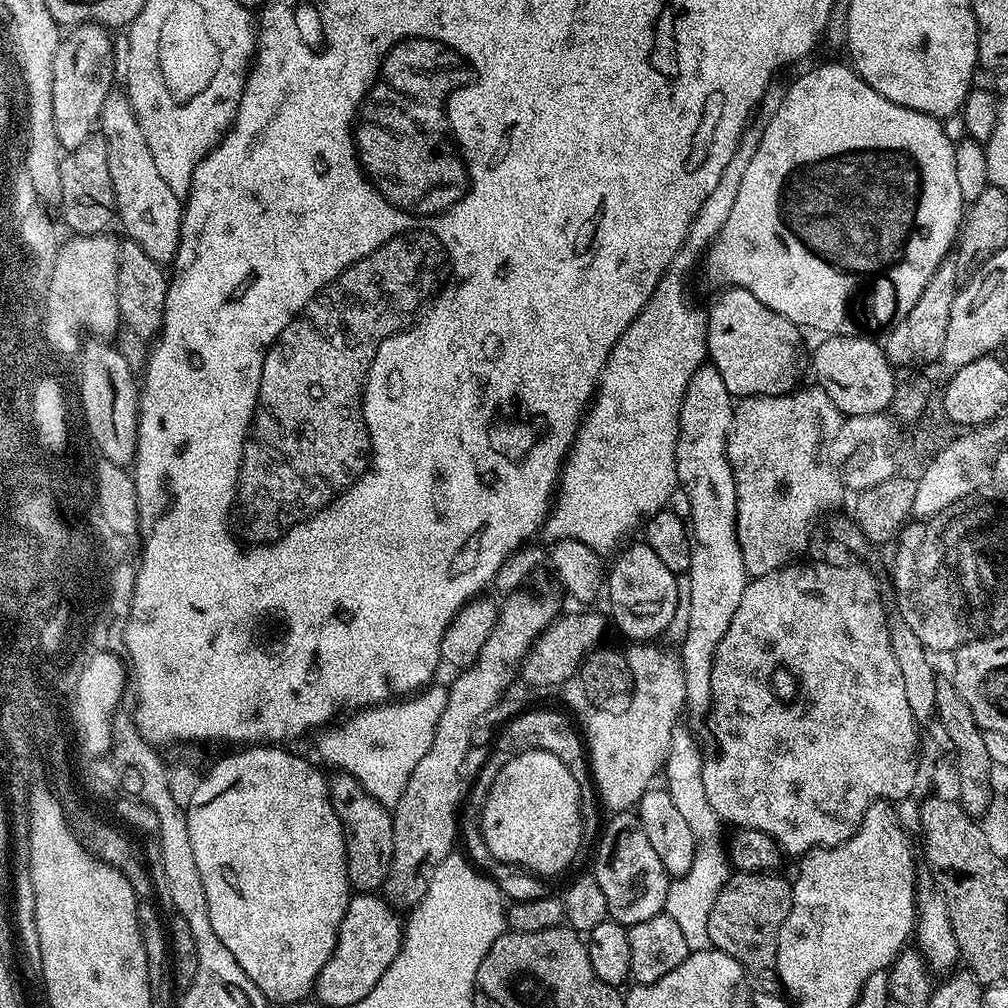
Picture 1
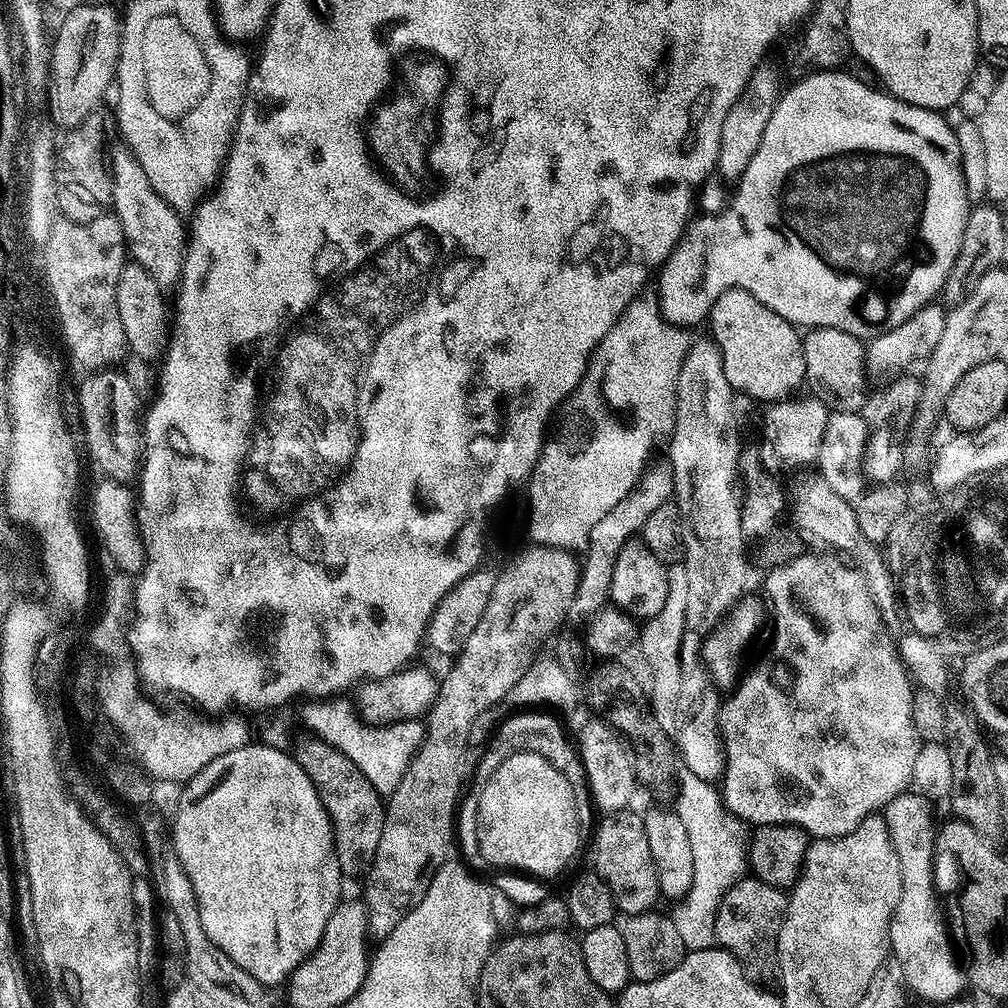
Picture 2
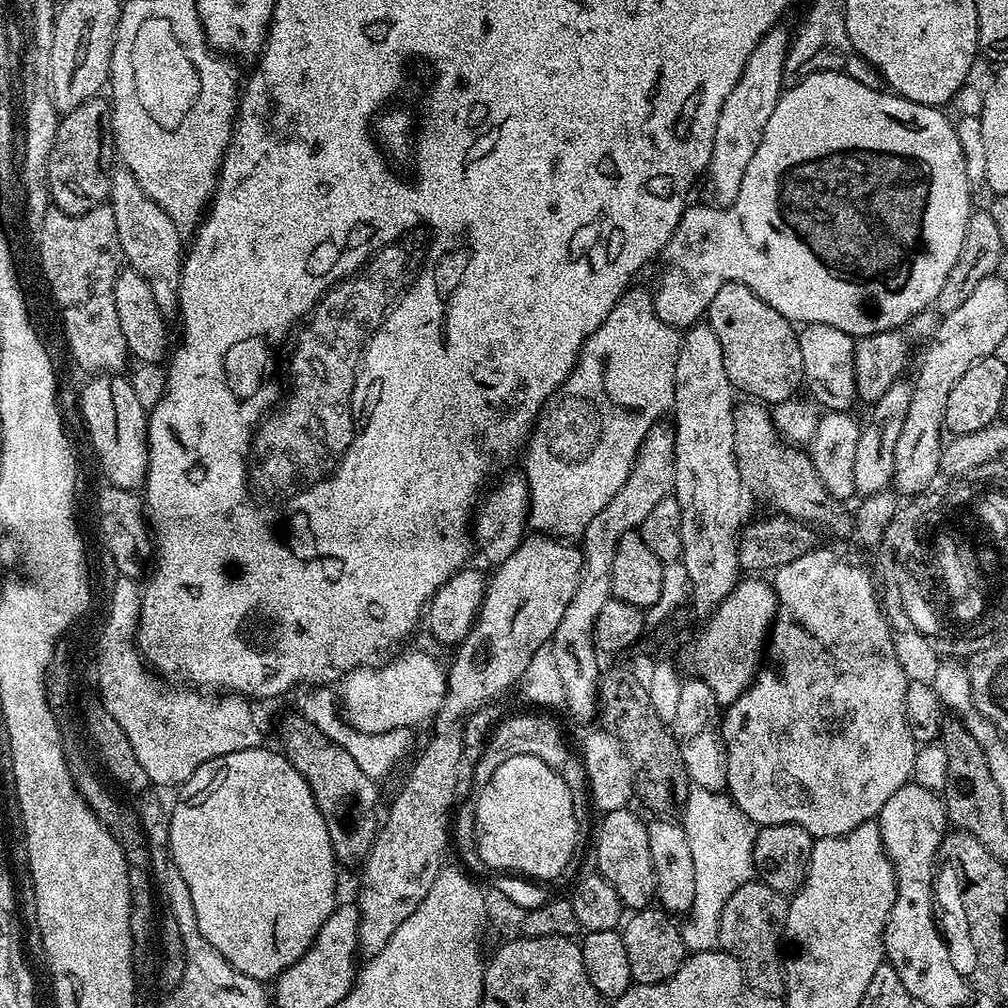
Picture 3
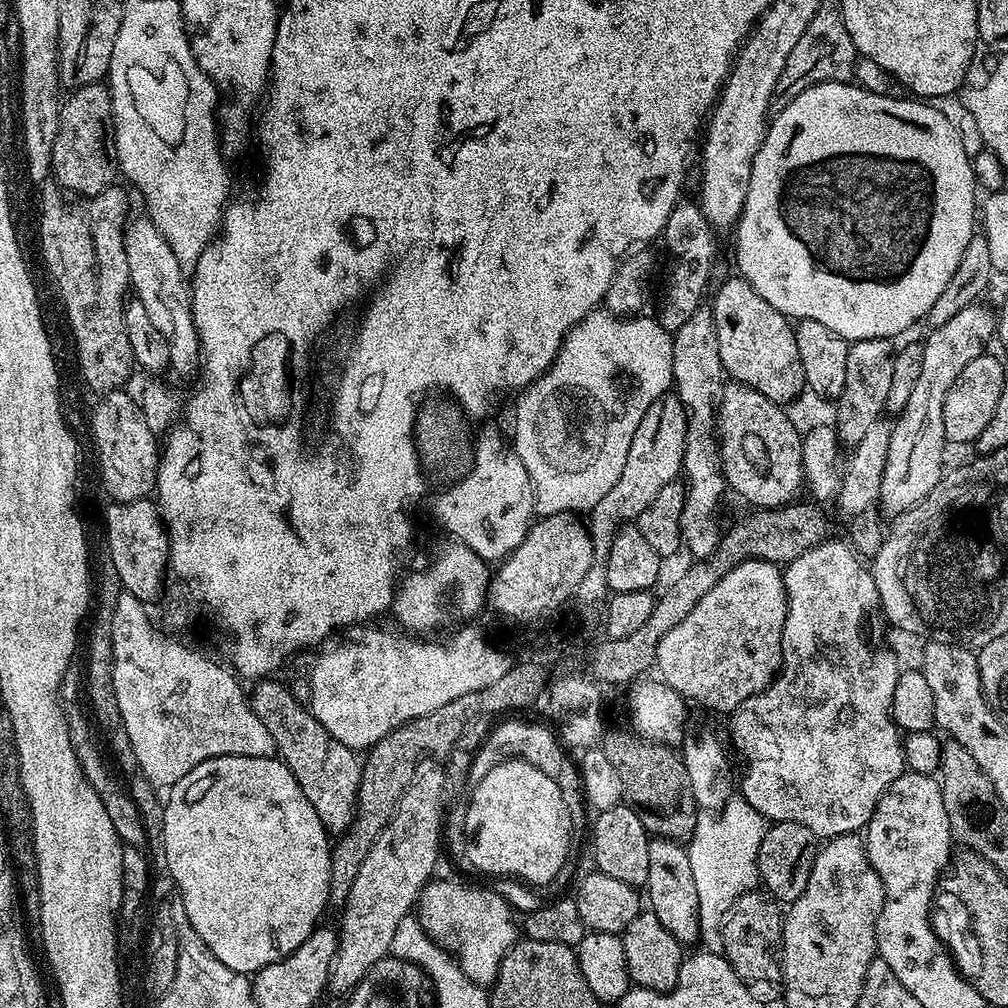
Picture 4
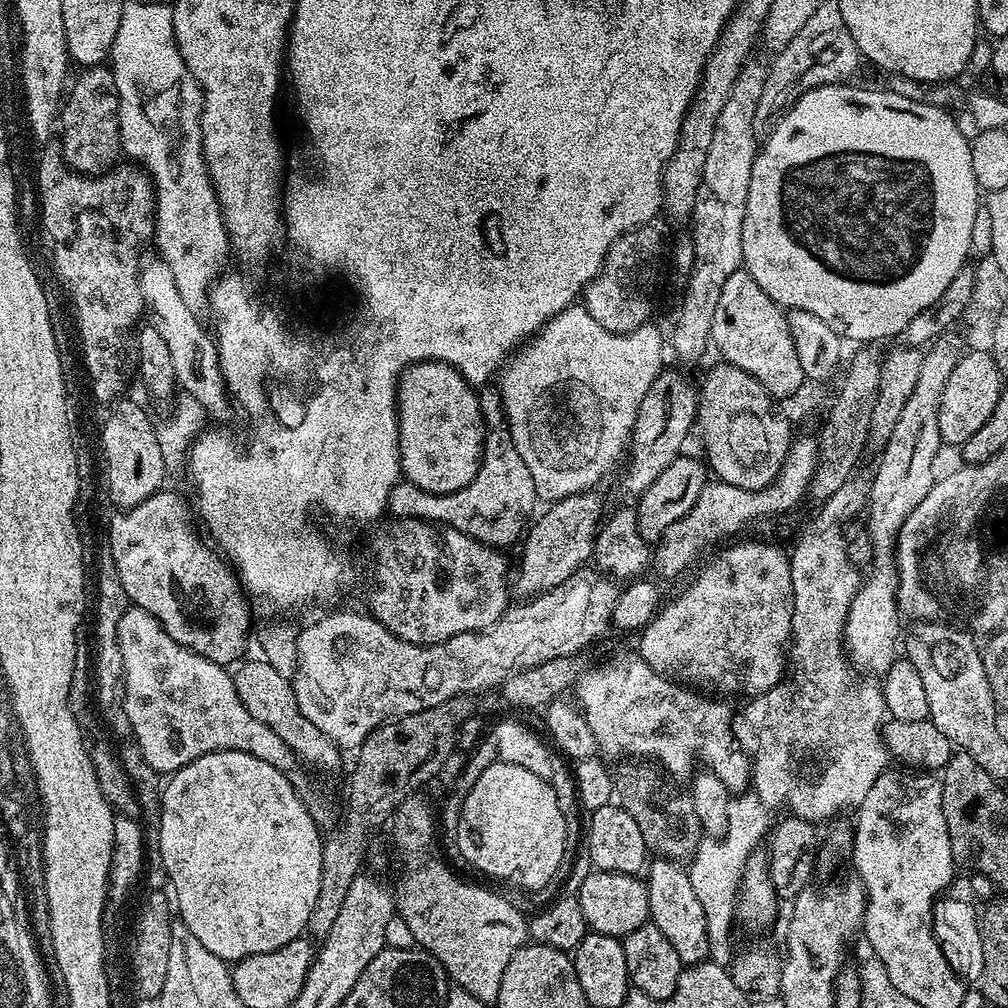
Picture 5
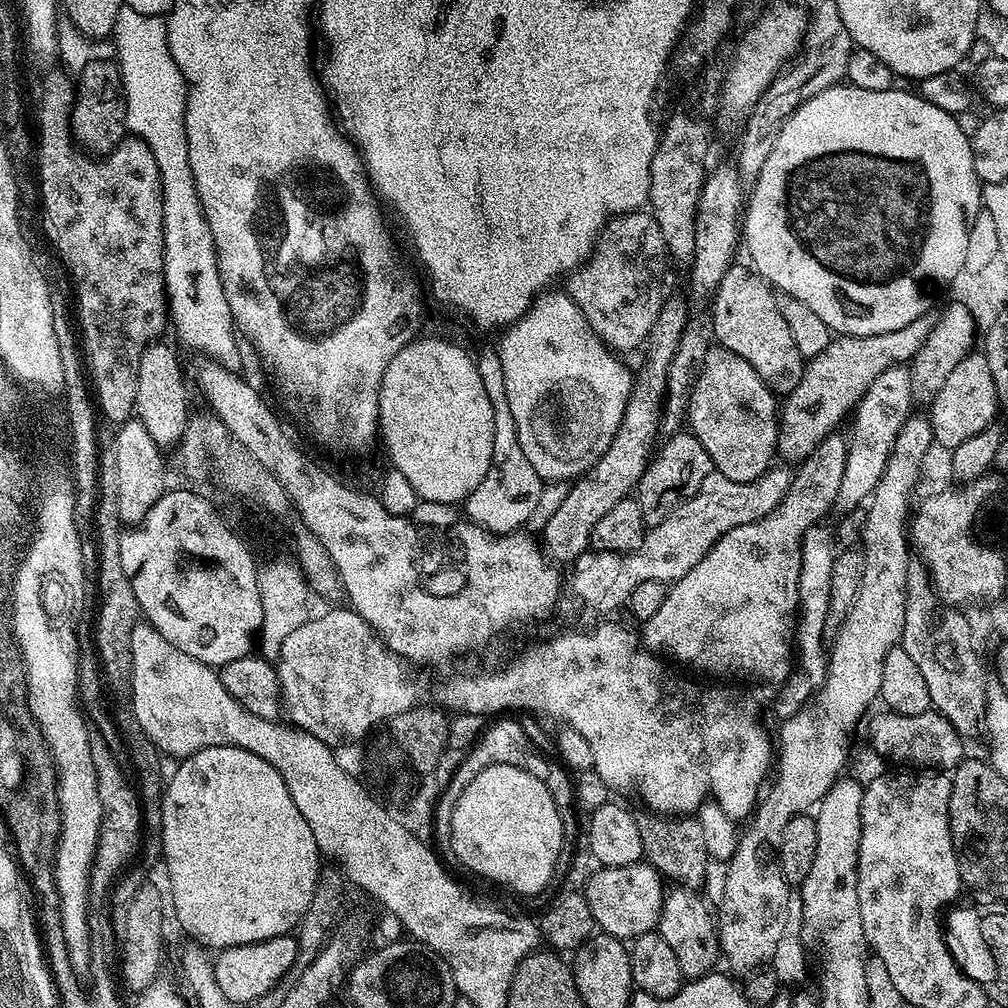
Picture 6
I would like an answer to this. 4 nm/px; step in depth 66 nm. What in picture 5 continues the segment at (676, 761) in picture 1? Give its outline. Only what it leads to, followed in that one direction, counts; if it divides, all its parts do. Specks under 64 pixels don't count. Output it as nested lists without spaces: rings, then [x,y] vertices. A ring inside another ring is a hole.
[[[748,790],[737,795],[730,802],[730,822],[726,834],[701,840],[696,855],[687,865],[690,886],[694,886],[694,895],[698,897],[698,902],[702,902],[702,911],[706,913],[706,936],[710,938],[708,960],[722,970],[727,969],[734,960],[732,924],[736,917],[736,900],[740,897],[742,874],[750,854],[761,847],[773,827],[773,817],[768,816],[771,816],[769,808],[764,805],[762,798],[756,796],[755,791]]]

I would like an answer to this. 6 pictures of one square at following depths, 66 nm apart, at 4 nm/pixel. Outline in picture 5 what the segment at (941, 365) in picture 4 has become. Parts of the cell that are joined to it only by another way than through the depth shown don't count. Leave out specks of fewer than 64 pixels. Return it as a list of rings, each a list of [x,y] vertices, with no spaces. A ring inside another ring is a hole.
[[[949,330],[927,345],[922,358],[922,370],[918,373],[918,383],[910,394],[910,402],[906,402],[906,407],[902,409],[902,415],[894,426],[894,434],[890,434],[890,438],[884,443],[879,453],[880,461],[876,464],[876,473],[870,476],[868,485],[866,531],[874,546],[870,565],[872,573],[863,577],[860,589],[852,599],[844,627],[844,646],[853,668],[880,678],[886,675],[898,658],[896,639],[900,636],[902,617],[900,607],[896,605],[896,539],[902,530],[902,522],[910,518],[914,506],[918,506],[918,502],[922,502],[922,498],[930,494],[938,479],[937,473],[932,473],[936,455],[942,449],[938,430],[938,406],[942,390],[946,390],[946,381],[950,379],[950,370],[958,366],[960,357],[966,351],[965,337],[955,336],[954,333],[955,331]]]

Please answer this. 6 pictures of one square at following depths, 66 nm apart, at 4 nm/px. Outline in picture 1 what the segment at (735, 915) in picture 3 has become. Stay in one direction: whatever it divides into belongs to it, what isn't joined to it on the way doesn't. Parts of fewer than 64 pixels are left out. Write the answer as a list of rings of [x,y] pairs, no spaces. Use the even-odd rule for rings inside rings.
[[[736,872],[729,875],[722,886],[718,898],[714,902],[714,910],[710,910],[710,942],[717,952],[730,954],[734,962],[742,965],[749,977],[764,976],[775,973],[778,958],[778,934],[782,930],[782,922],[786,922],[786,914],[790,914],[792,905],[791,883],[771,872]]]

